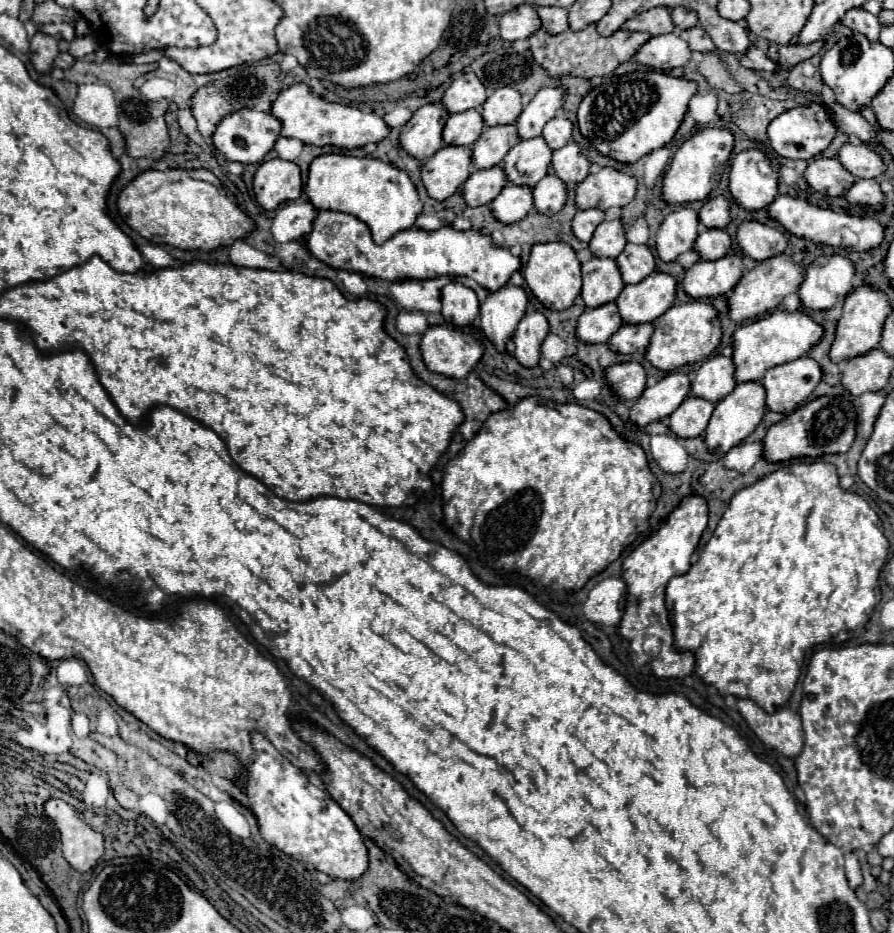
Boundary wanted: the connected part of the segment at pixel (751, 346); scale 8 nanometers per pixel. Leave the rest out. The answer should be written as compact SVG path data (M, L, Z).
M775 310L769 316L747 322L733 334L735 344L733 360L737 366L735 378L737 382L761 382L769 368L805 356L813 346L821 342L821 338L823 338L823 326L803 312Z

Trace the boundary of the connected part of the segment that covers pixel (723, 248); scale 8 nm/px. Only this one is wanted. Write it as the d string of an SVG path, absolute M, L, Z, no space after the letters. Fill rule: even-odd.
M701 228L695 250L701 254L703 260L717 260L723 258L731 248L731 238L727 230L721 228Z

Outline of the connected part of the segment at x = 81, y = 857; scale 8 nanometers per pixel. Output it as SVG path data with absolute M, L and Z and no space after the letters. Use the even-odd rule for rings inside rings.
M47 800L45 812L59 828L65 860L77 872L89 872L105 852L103 834L95 832L79 816L75 816L73 808L63 800Z

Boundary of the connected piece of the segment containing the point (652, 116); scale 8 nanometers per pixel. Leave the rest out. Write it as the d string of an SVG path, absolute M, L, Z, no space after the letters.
M655 68L611 76L583 98L577 110L579 130L601 154L633 164L641 156L671 142L695 92L697 82L675 78Z

